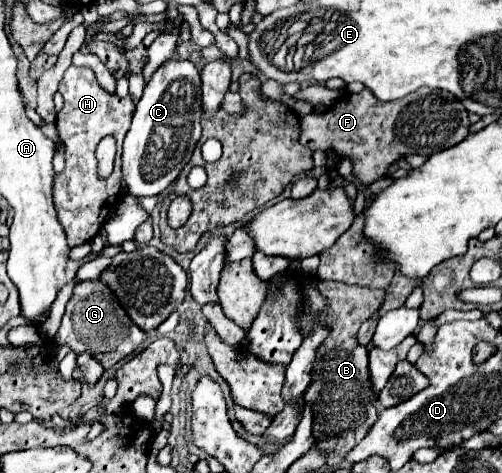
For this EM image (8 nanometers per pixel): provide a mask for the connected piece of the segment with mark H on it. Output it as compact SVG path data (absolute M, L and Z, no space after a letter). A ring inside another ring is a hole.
M69 66L63 80L59 82L59 92L63 94L63 108L57 114L57 130L61 140L65 142L65 170L53 180L53 202L55 210L59 210L59 224L67 234L69 246L79 246L89 242L103 222L111 216L115 204L123 196L121 182L121 144L129 130L131 116L135 110L135 102L131 94L125 98L103 90L89 68ZM113 134L117 140L117 158L115 170L109 178L99 176L95 148L103 136Z

